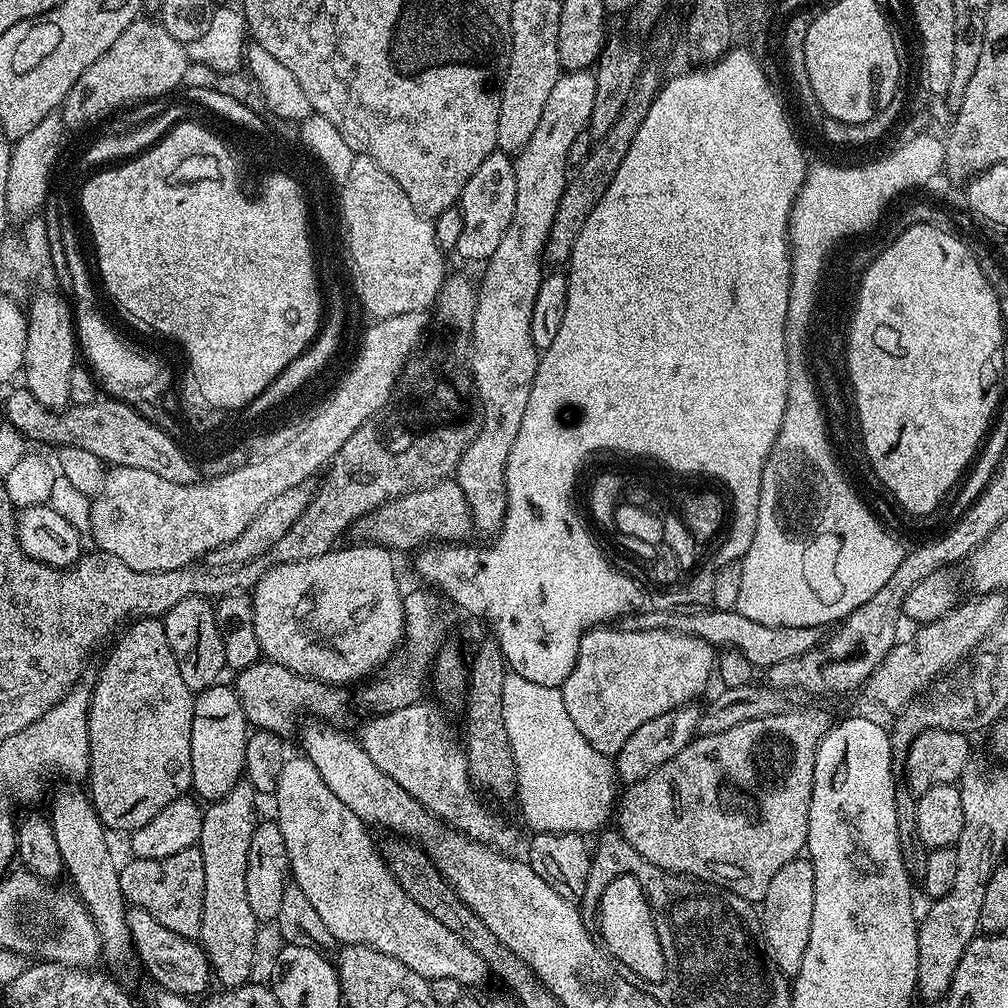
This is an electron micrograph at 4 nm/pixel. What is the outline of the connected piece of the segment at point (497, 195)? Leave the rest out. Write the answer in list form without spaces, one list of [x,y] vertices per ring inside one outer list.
[[[499,150],[491,152],[486,162],[474,170],[460,195],[458,207],[462,216],[462,234],[454,249],[455,255],[460,255],[464,260],[488,261],[494,250],[498,250],[498,242],[502,242],[502,234],[506,234],[510,218],[514,218],[514,197],[513,157]]]

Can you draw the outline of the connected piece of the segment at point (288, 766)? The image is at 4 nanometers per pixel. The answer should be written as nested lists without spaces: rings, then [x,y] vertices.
[[[303,754],[293,755],[284,763],[282,774],[278,774],[278,786],[274,793],[274,799],[276,799],[276,816],[274,816],[274,820],[282,830],[282,838],[286,838],[286,854],[288,855],[291,879],[302,890],[302,894],[306,894],[306,898],[310,898],[314,910],[318,910],[318,915],[322,917],[322,923],[326,925],[326,930],[330,930],[333,941],[344,946],[365,944],[367,947],[381,951],[382,954],[388,954],[390,957],[396,958],[403,965],[414,970],[415,974],[420,975],[429,982],[438,978],[454,978],[454,982],[458,982],[462,986],[468,986],[468,984],[480,984],[484,979],[489,979],[490,973],[486,962],[482,958],[478,958],[478,954],[474,954],[474,950],[470,950],[470,946],[466,946],[466,942],[462,942],[462,938],[458,938],[458,934],[446,930],[446,926],[442,926],[442,922],[438,922],[438,918],[434,918],[434,914],[426,914],[426,910],[422,910],[422,906],[418,906],[418,902],[411,900],[406,894],[406,890],[402,890],[402,886],[398,886],[398,882],[392,877],[387,864],[384,863],[383,858],[380,856],[380,849],[374,843],[374,840],[372,844],[372,836],[368,833],[371,831],[366,827],[364,821],[358,818],[358,814],[354,814],[354,810],[347,808],[330,790],[330,786],[326,786],[326,782],[322,782],[322,774],[318,774],[318,770],[314,770],[314,762],[310,762],[307,756]]]

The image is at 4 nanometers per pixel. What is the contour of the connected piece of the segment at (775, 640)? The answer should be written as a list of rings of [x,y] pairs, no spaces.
[[[659,606],[650,608],[623,617],[622,627],[624,631],[670,630],[671,632],[688,632],[691,636],[702,638],[717,650],[732,649],[740,652],[756,670],[766,670],[778,662],[786,662],[786,658],[798,658],[802,654],[806,654],[806,650],[810,650],[814,645],[819,644],[822,639],[820,628],[762,626],[762,622],[750,622],[750,618],[746,618],[741,612],[735,610],[669,612],[667,608]]]

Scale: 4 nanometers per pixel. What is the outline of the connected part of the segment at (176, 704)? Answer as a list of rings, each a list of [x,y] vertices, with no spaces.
[[[133,619],[119,636],[120,641],[113,646],[112,653],[105,658],[104,665],[100,668],[96,685],[91,685],[90,688],[90,766],[86,777],[86,791],[96,816],[104,823],[105,829],[113,833],[131,834],[146,826],[146,822],[150,822],[154,814],[181,799],[192,787],[190,730],[196,701],[186,682],[182,682],[178,662],[174,662],[174,650],[170,650],[170,642],[166,642],[163,619]]]

